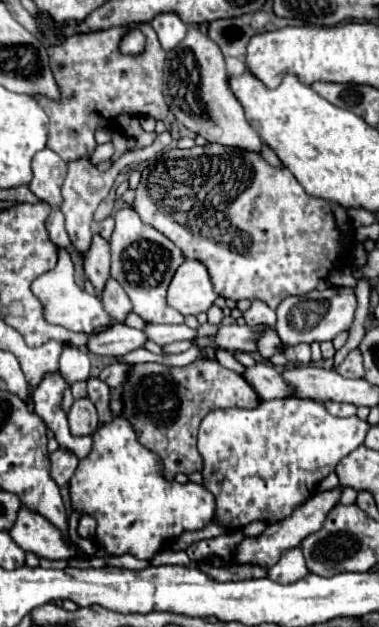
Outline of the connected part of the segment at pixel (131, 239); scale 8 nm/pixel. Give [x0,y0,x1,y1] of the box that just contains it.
[109,207,185,323]

